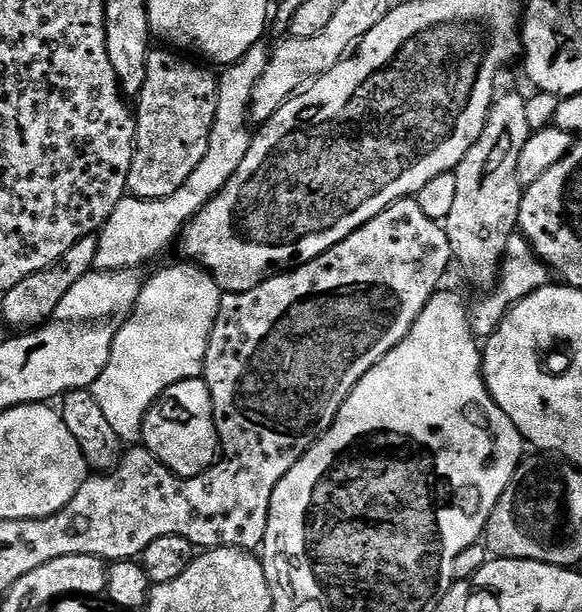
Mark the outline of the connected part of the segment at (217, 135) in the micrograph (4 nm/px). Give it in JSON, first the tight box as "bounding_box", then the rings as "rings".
{"bounding_box":[95,43,269,272],"rings":[[[266,43],[255,44],[237,61],[226,69],[225,76],[225,114],[216,120],[209,134],[209,150],[205,150],[205,158],[181,190],[169,194],[169,198],[156,200],[136,200],[125,198],[113,210],[98,233],[99,245],[95,268],[104,272],[115,272],[119,268],[139,268],[146,260],[159,256],[171,243],[180,239],[185,225],[195,217],[204,206],[237,174],[237,166],[249,154],[251,137],[253,135],[251,120],[251,95],[253,86],[261,74],[265,74],[265,66],[269,55]]]}

